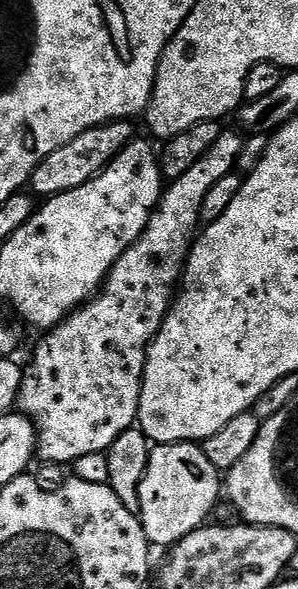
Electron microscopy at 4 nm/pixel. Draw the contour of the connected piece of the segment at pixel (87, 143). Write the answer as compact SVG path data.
M115 121L80 133L80 137L68 141L68 145L53 151L34 170L28 184L29 190L35 196L49 197L51 195L59 195L65 191L71 191L80 185L84 185L89 179L94 179L135 138L134 125L130 121Z

